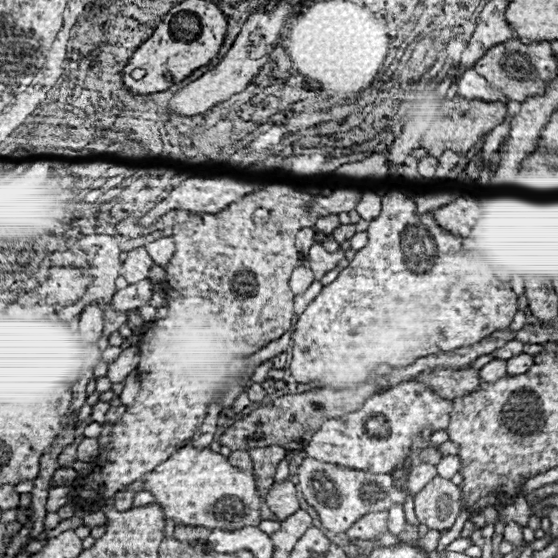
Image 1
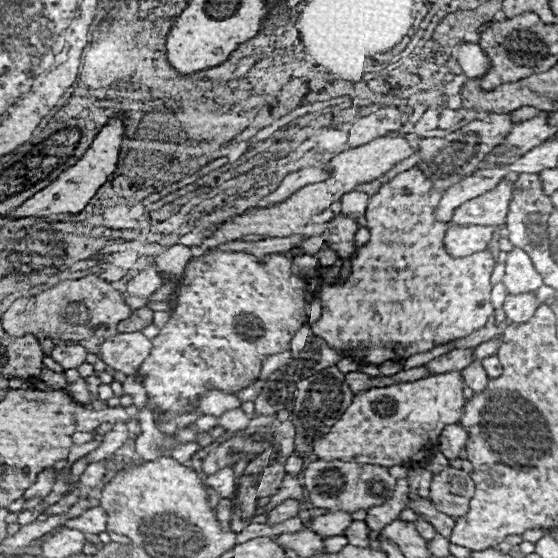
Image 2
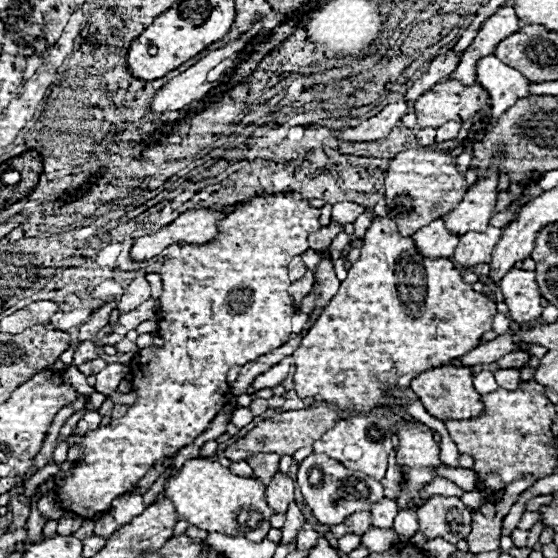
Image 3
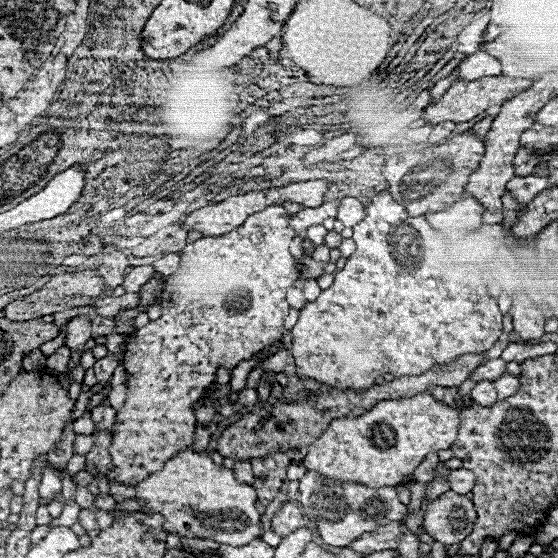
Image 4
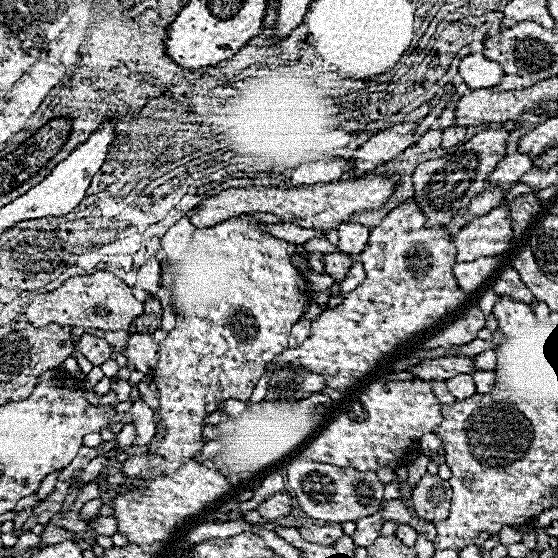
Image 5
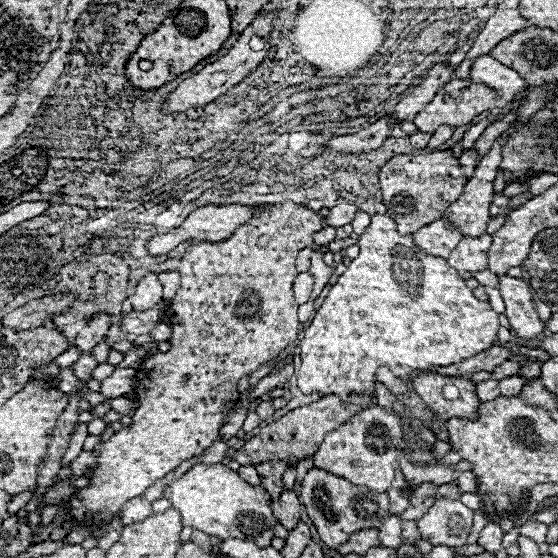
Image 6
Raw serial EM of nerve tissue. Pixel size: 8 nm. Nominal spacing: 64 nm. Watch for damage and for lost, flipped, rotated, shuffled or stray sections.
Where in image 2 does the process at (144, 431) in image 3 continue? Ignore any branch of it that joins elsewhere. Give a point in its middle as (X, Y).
(237, 304)

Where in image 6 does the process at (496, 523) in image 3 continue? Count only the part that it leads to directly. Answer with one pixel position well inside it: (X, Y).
(491, 539)

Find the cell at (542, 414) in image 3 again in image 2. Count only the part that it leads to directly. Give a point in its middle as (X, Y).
(536, 448)

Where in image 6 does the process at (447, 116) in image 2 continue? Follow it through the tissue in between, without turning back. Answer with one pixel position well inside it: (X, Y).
(440, 136)

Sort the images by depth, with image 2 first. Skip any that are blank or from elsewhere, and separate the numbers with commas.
2, 5, 4, 1, 6, 3

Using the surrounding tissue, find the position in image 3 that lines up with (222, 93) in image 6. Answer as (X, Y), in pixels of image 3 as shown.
(225, 81)

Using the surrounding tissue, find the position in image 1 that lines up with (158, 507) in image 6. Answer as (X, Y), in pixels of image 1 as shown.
(145, 496)

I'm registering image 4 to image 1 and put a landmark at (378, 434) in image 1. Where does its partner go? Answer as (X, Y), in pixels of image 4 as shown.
(385, 446)

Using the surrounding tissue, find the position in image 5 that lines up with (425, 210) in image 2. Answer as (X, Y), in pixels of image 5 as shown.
(427, 242)

